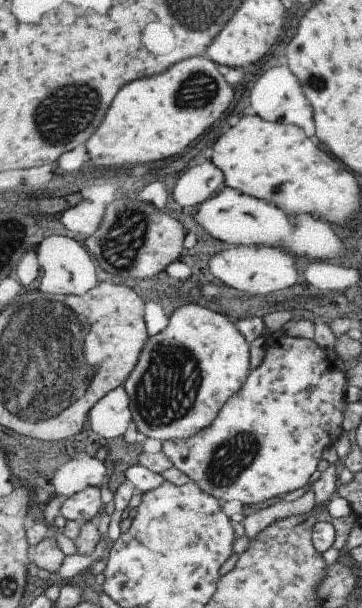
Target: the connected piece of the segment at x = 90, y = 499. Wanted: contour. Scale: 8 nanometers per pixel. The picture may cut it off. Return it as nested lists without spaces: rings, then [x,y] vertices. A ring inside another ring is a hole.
[[[88,486],[67,498],[61,505],[60,514],[66,519],[75,520],[81,526],[96,521],[98,512],[102,509],[104,506],[99,486]]]

